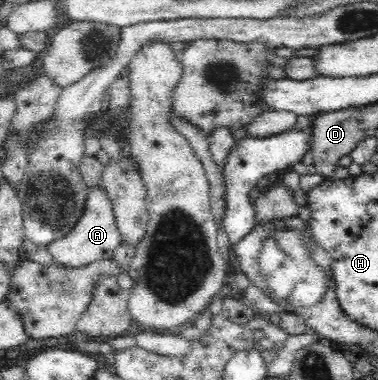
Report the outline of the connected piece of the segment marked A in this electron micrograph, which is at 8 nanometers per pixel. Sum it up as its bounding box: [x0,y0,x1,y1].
[47,184,123,267]

